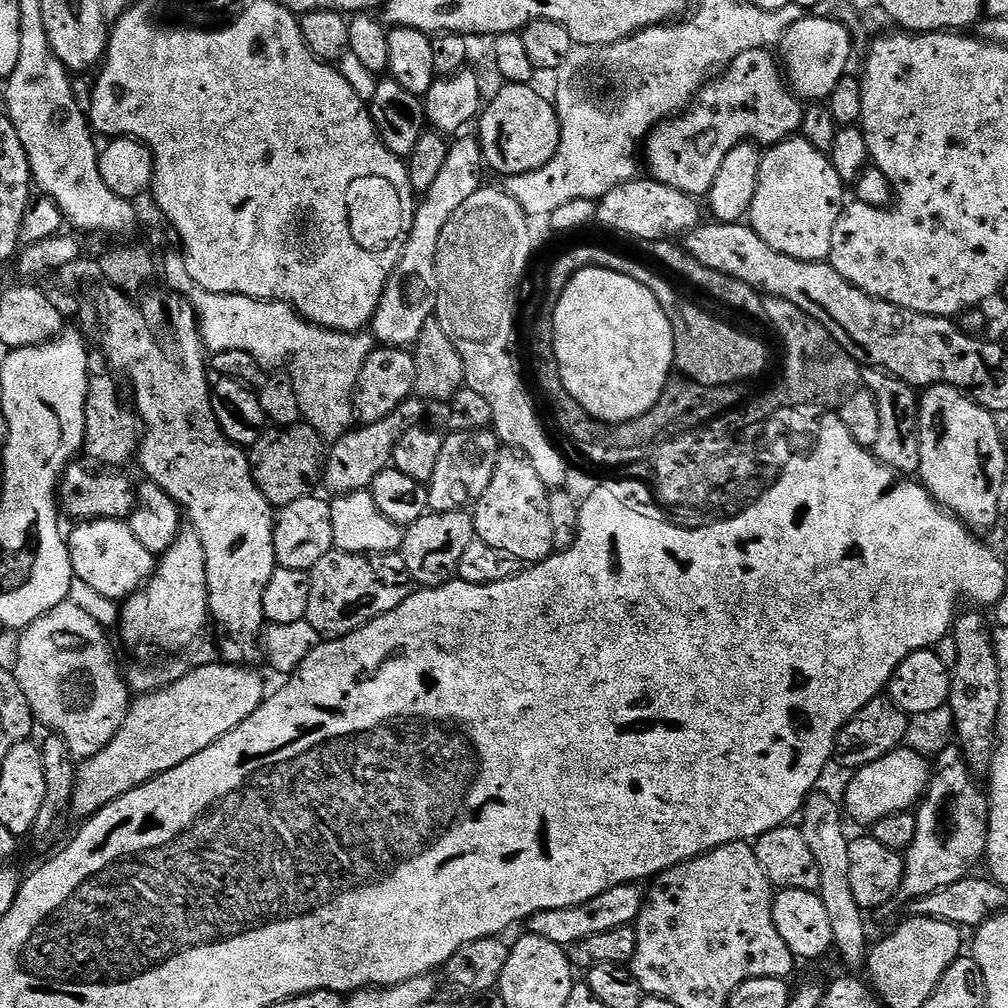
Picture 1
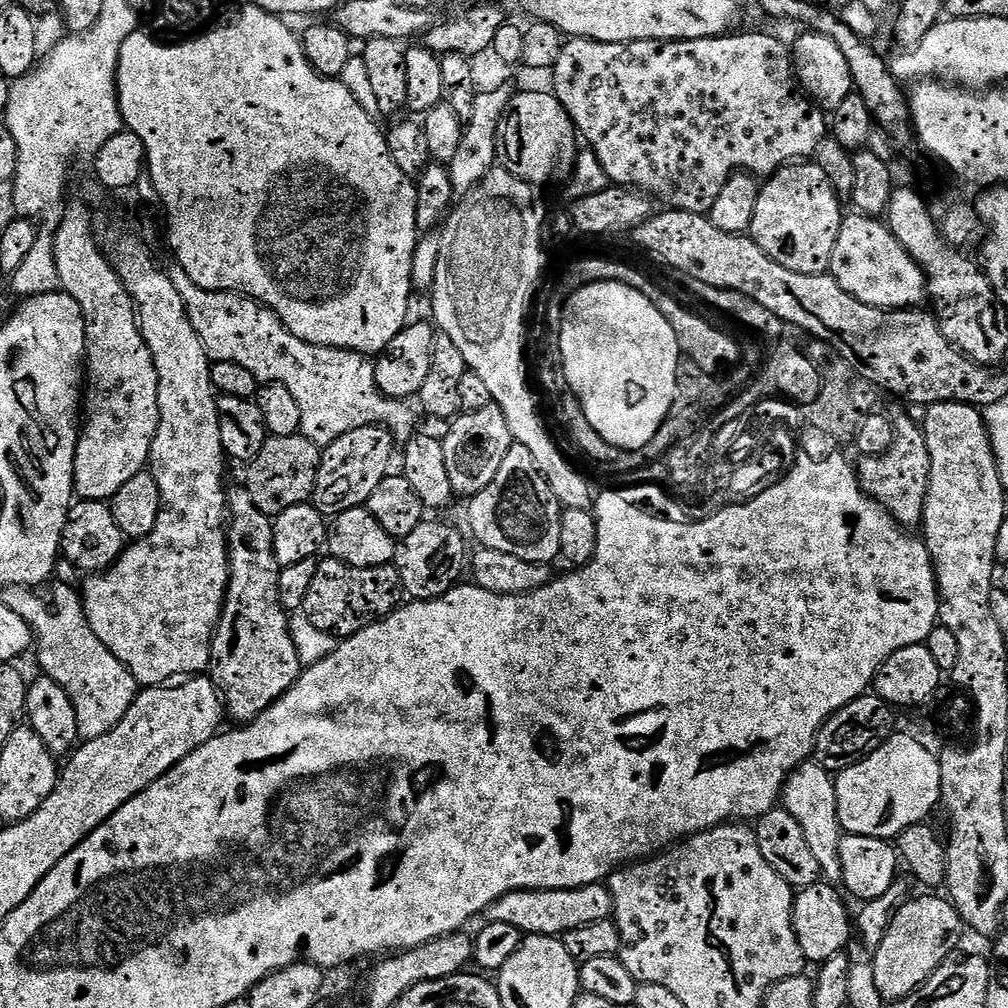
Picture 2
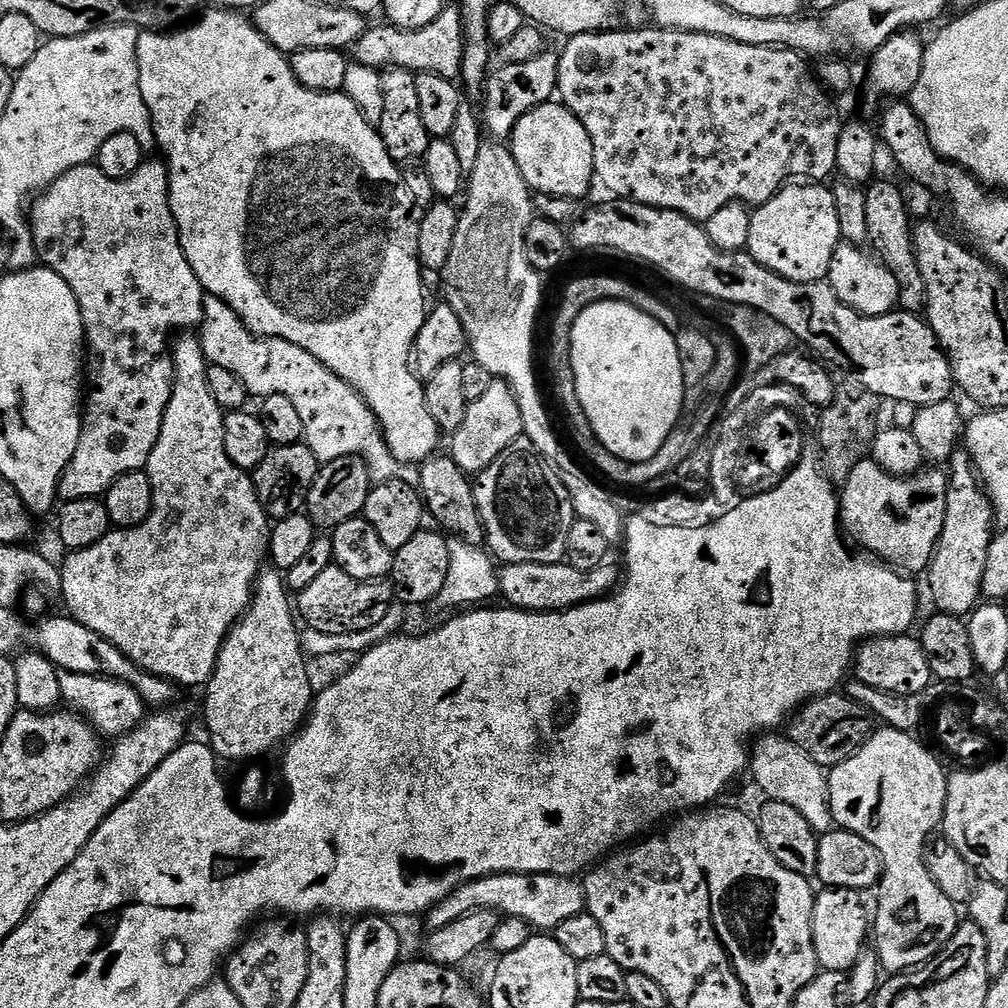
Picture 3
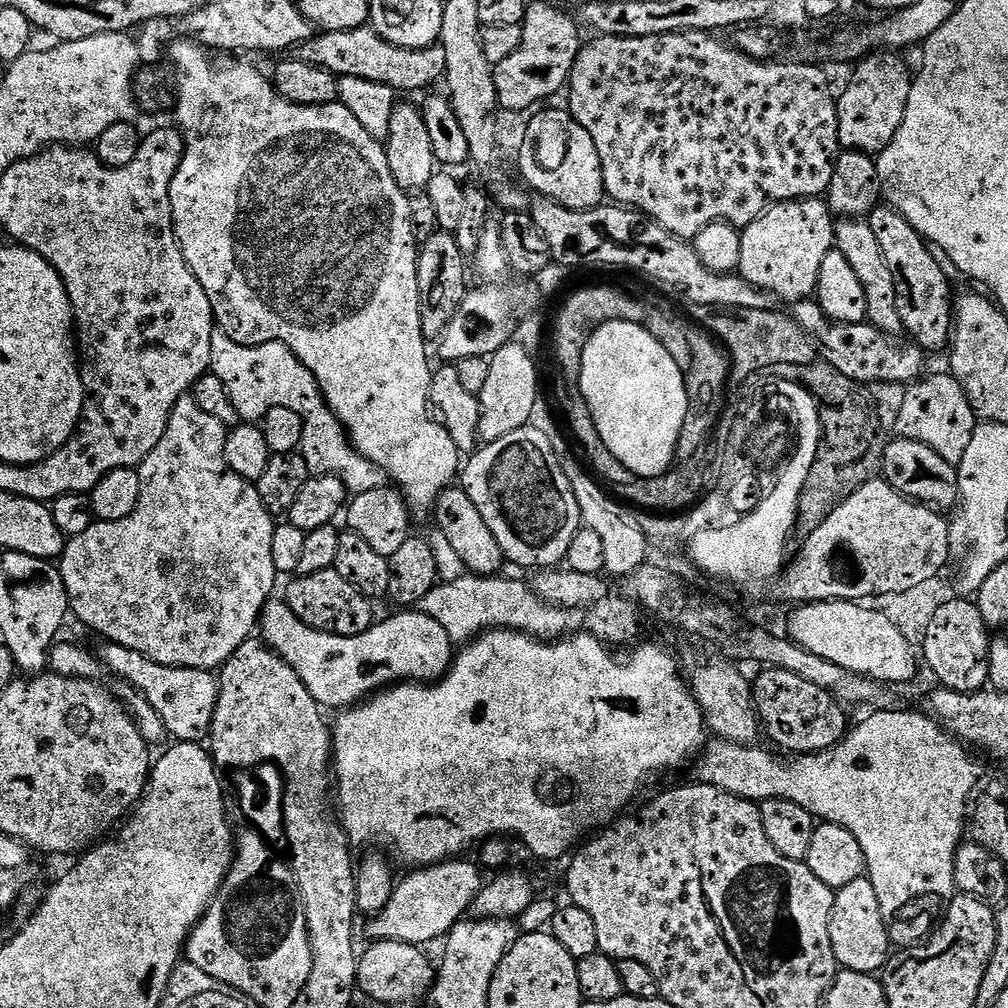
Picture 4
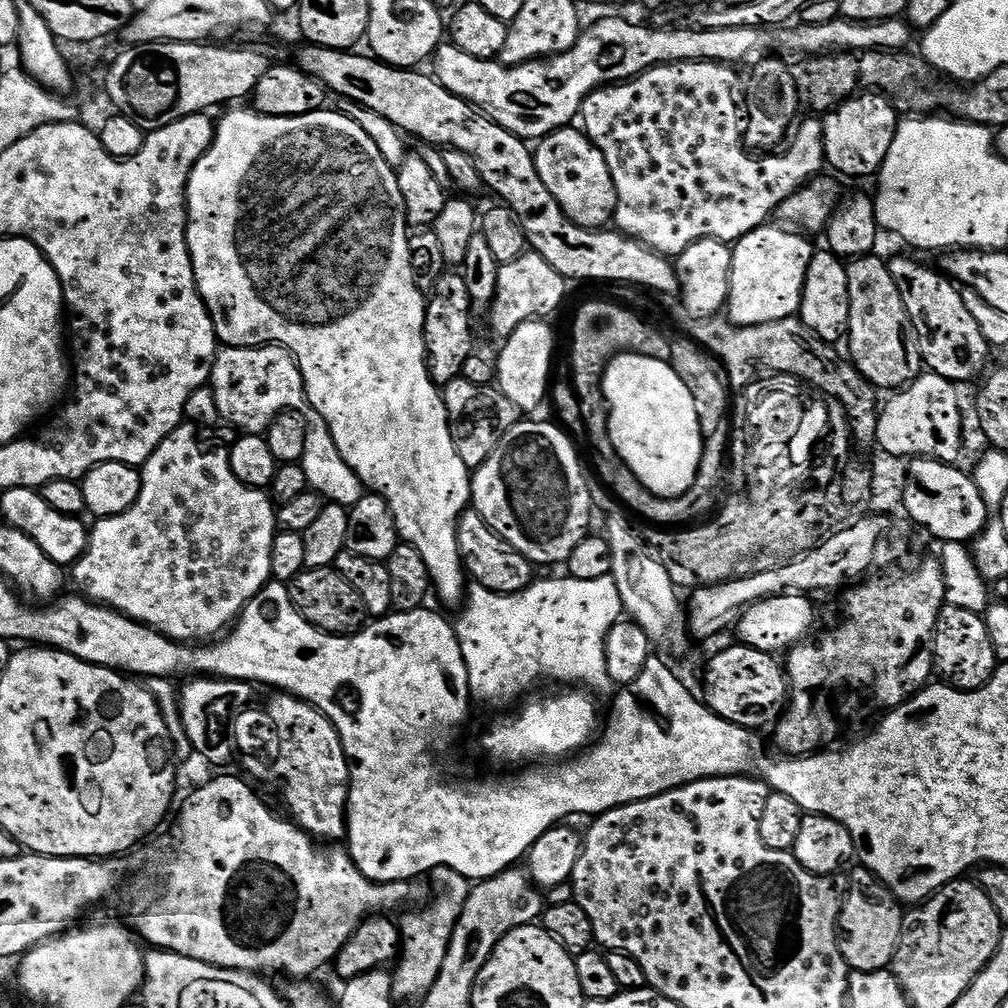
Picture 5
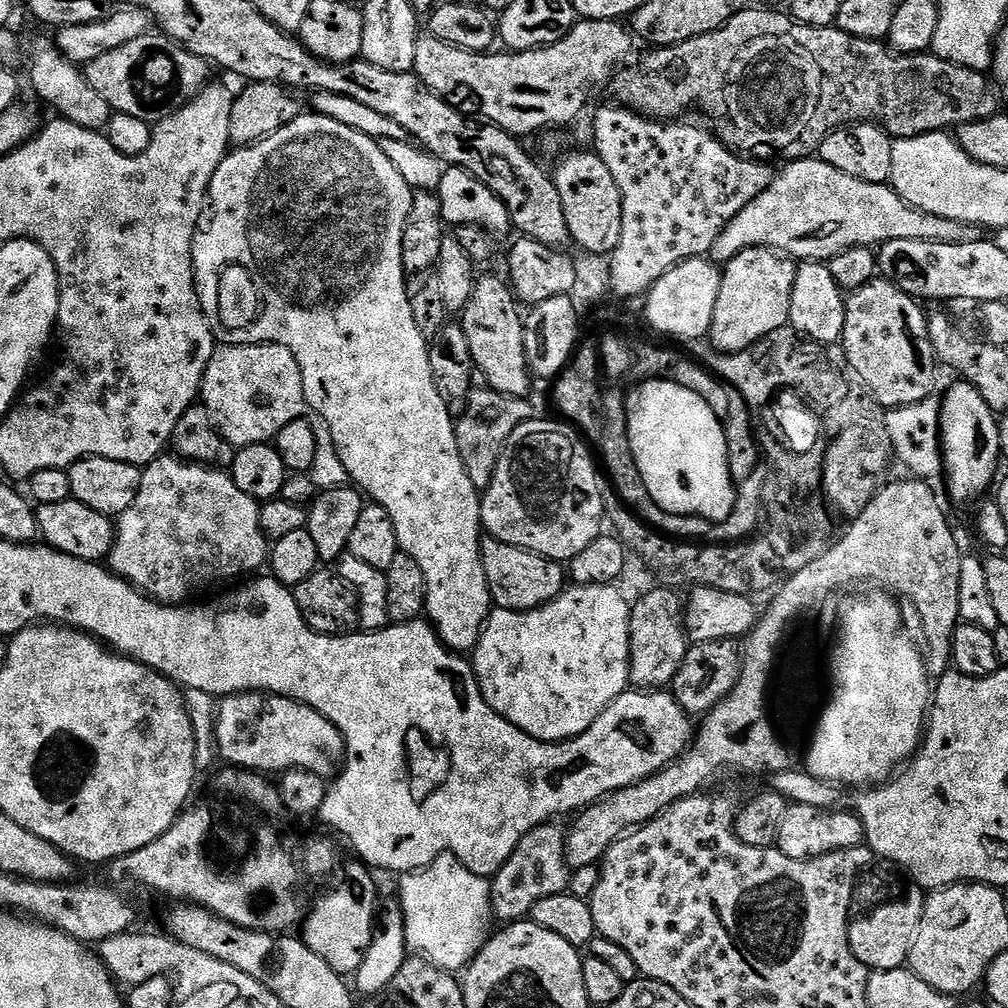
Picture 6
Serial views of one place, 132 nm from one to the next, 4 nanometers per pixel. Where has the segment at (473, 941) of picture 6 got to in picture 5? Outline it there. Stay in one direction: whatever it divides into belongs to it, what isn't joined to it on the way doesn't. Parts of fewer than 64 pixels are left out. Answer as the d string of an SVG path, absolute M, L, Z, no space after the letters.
M438 868L434 879L440 883L440 893L437 894L436 901L421 912L410 913L398 924L402 951L394 968L392 994L399 999L400 996L404 1000L412 1000L415 996L416 999L423 998L430 986L434 986L434 978L438 978L438 970L442 970L442 962L448 953L454 926L462 914L464 903L468 900L470 882L462 874L452 872L449 868Z

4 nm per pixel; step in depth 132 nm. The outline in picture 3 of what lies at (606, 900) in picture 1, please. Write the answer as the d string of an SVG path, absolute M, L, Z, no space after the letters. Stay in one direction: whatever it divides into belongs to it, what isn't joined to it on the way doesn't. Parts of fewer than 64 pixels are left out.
M503 872L463 884L442 903L435 904L426 914L426 920L429 924L427 927L435 930L450 926L450 922L458 922L458 918L474 910L489 908L492 912L500 913L501 917L522 918L522 922L526 922L533 930L555 930L561 922L566 922L566 918L574 918L574 914L585 912L585 902L584 885L576 876Z

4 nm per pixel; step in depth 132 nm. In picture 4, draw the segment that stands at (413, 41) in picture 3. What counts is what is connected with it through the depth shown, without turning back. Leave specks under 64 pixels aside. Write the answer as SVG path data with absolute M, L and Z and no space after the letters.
M371 26L355 28L354 30L334 30L333 32L321 31L319 34L312 35L309 38L309 40L307 40L306 42L302 42L298 47L296 47L294 49L294 56L295 56L295 59L301 60L302 62L306 62L310 66L318 66L319 68L325 68L326 70L330 70L332 73L334 73L337 76L337 78L342 76L349 76L350 78L366 78L366 82L382 82L382 86L390 86L392 88L392 91L397 94L403 94L403 92L420 92L420 91L421 91L420 93L423 93L425 90L428 90L428 89L423 90L423 88L428 88L431 86L431 84L436 84L438 82L441 83L441 81L444 80L444 71L446 70L446 50L441 46L441 44L439 44L439 42L431 44L430 46L426 46L425 48L407 48L406 46L394 46L394 42L386 42L385 40L383 40L383 38L381 38L379 34L377 34L377 32L371 28Z

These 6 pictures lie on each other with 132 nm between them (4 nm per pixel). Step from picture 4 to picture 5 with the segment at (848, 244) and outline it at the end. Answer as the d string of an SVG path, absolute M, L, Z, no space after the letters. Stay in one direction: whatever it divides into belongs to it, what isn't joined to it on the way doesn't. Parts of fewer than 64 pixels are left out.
M873 254L870 256L861 256L859 260L853 260L847 265L848 269L848 281L850 282L850 318L848 319L848 331L846 333L846 345L852 353L850 353L850 359L859 370L860 373L865 376L872 384L872 387L877 390L883 390L883 388L892 388L888 390L899 390L908 387L912 381L917 380L918 377L925 371L924 359L920 353L920 347L918 346L918 334L914 330L914 322L910 322L910 314L906 314L906 306L902 303L902 294L898 294L898 286L894 282L894 278L890 274L887 263L882 259L879 260L879 255Z

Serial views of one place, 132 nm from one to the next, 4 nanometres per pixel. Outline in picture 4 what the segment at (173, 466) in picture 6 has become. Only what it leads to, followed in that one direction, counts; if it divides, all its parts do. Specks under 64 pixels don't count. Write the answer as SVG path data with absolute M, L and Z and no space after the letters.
M186 395L174 406L170 414L170 422L166 422L166 434L162 434L162 442L150 450L150 454L139 464L138 471L142 482L142 494L138 498L138 506L126 518L118 522L96 520L86 530L86 534L71 537L64 545L64 553L58 561L62 574L62 582L66 586L68 607L73 617L77 616L88 628L93 628L105 641L126 646L130 650L138 650L138 654L146 654L154 662L171 668L207 668L219 670L224 663L257 631L260 616L269 600L273 599L278 573L274 566L274 549L270 546L270 538L274 538L276 524L274 517L262 506L262 498L258 498L258 490L251 480L243 480L226 462L226 438L229 429L224 427L218 418L213 418L198 406L198 402Z

